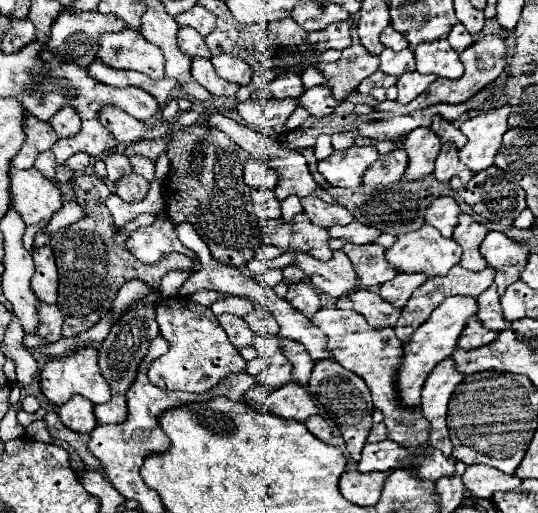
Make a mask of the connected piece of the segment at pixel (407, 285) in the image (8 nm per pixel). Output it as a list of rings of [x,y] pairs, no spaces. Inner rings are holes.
[[[398,274],[394,280],[388,280],[380,286],[380,296],[392,306],[404,308],[412,292],[426,282],[426,274]]]

